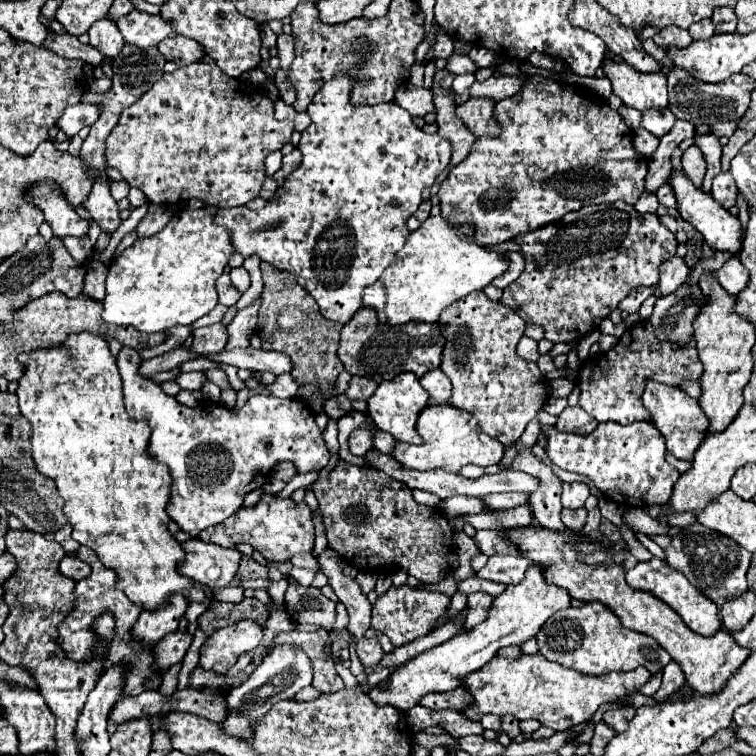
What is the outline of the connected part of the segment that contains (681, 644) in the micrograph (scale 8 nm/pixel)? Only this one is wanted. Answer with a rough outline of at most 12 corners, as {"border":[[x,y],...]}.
{"border":[[543,526],[501,528],[549,584],[601,602],[655,638],[699,694],[717,694],[751,650],[705,638],[623,566],[589,566],[599,542]]}

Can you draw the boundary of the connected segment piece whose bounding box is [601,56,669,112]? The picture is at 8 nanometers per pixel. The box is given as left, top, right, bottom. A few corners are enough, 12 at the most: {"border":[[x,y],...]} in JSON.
{"border":[[605,56],[603,72],[623,104],[665,108],[663,72],[637,72]]}

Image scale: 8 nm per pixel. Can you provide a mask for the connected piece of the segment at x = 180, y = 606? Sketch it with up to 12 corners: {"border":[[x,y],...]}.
{"border":[[171,594],[169,606],[143,610],[133,638],[155,644],[175,632],[187,610],[183,594]]}

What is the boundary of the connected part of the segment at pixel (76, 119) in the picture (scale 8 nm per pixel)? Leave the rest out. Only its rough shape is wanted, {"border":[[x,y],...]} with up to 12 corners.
{"border":[[79,102],[55,122],[67,136],[93,126],[99,106]]}

